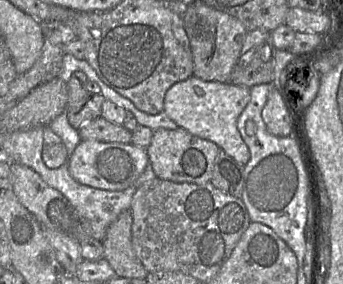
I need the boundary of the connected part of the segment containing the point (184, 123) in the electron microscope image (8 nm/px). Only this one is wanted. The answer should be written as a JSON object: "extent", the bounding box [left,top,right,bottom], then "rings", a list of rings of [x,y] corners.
{"extent":[164,75,250,165],"rings":[[[194,75],[173,84],[164,97],[164,113],[179,128],[215,143],[239,164],[245,165],[250,152],[238,129],[237,119],[250,100],[250,88],[232,83],[205,81]]]}

